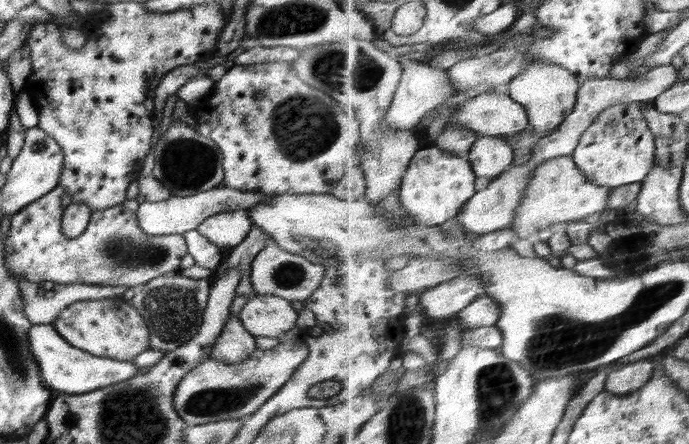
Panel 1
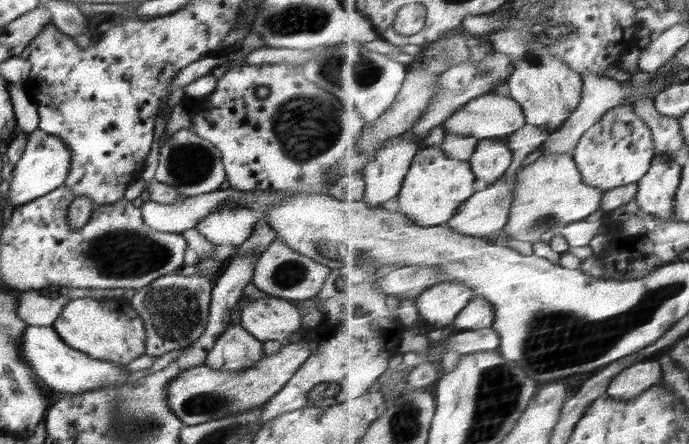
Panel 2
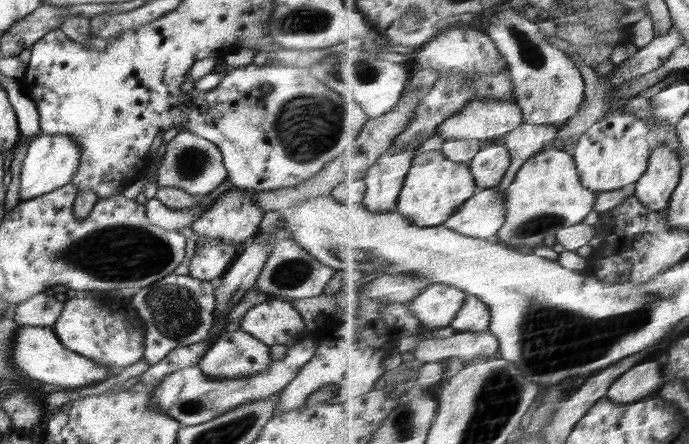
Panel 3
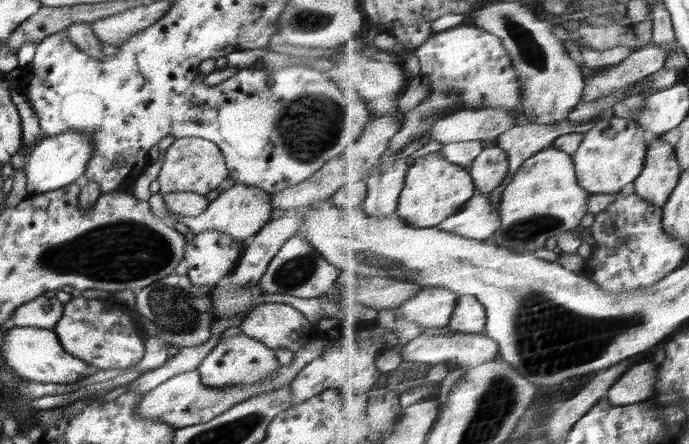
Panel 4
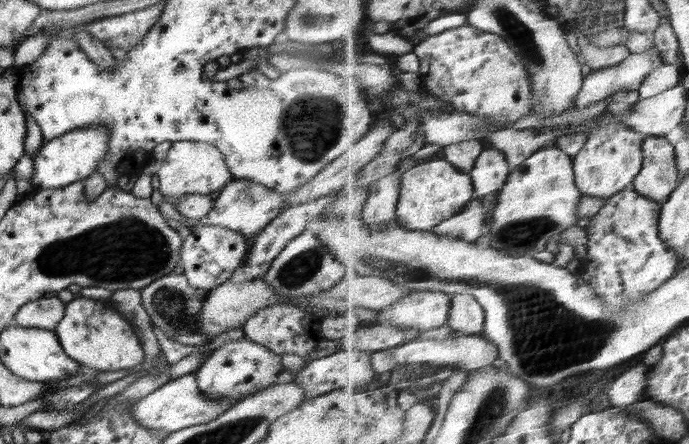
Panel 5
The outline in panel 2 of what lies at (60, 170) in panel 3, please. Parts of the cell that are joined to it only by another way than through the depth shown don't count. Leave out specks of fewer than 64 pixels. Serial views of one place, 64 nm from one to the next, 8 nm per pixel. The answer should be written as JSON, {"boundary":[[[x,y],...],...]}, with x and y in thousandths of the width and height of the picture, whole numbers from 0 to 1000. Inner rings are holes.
{"boundary":[[[52,291],[49,300],[39,306],[39,313],[35,345],[23,376],[19,376],[19,390],[13,408],[10,448],[17,455],[19,473],[25,464],[61,446],[61,441],[91,419],[103,376],[102,338],[96,333],[96,324],[87,311],[73,306],[61,293]]]}

